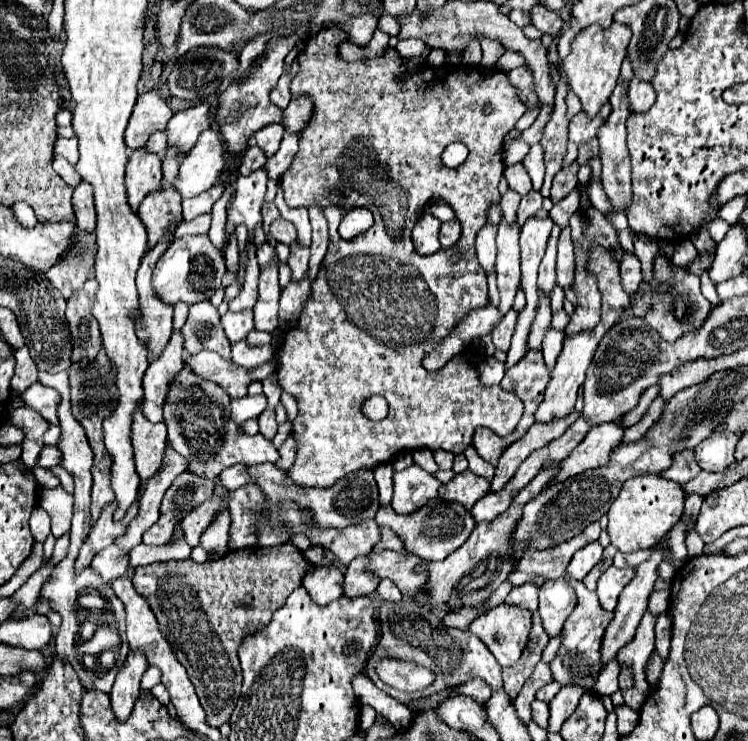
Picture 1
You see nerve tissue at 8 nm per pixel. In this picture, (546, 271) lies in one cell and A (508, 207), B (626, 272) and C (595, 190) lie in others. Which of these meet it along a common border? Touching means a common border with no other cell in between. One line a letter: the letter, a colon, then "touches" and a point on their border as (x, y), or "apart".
A: apart
B: apart
C: apart

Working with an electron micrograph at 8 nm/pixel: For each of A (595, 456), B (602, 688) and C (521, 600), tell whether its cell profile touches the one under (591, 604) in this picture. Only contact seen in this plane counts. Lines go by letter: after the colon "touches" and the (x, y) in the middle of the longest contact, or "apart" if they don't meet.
A: apart
B: touches (596, 678)
C: apart

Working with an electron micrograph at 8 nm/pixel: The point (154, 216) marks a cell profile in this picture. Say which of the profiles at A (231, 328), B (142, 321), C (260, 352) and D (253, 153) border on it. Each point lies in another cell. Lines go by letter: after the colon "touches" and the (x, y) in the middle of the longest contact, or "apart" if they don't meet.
A: apart
B: touches (162, 237)
C: apart
D: apart

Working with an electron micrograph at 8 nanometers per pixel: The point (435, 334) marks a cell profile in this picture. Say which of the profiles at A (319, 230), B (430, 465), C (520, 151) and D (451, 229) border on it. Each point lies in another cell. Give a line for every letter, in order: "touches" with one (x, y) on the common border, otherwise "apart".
A: touches (328, 237)
B: touches (422, 448)
C: touches (503, 158)
D: touches (460, 235)

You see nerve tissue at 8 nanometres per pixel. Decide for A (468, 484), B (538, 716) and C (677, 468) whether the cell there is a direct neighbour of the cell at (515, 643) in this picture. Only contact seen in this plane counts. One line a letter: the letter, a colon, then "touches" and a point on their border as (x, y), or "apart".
A: apart
B: apart
C: apart

